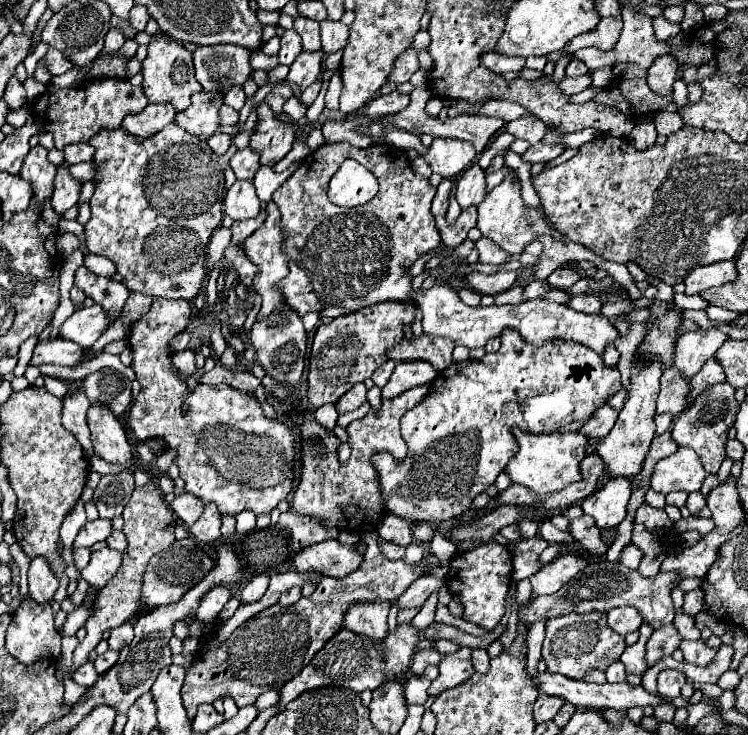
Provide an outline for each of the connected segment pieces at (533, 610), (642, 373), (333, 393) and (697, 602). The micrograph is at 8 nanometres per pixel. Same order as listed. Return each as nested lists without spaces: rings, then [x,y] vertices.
[[[605,558],[593,560],[585,570],[581,570],[565,588],[551,596],[537,596],[529,604],[521,606],[519,618],[531,626],[537,618],[555,618],[569,612],[587,614],[587,612],[609,612],[611,608],[619,606],[633,606],[643,614],[643,620],[649,622],[653,628],[661,628],[671,624],[675,617],[675,608],[671,602],[671,590],[681,582],[679,576],[673,572],[659,572],[655,578],[645,578],[639,570],[631,570],[623,564],[611,564]]]
[[[633,360],[633,374],[631,374],[631,386],[627,390],[629,398],[625,406],[619,412],[619,418],[613,426],[613,430],[601,440],[597,454],[605,462],[605,470],[609,478],[627,478],[631,480],[635,474],[641,472],[643,460],[649,452],[649,444],[655,436],[655,402],[657,402],[657,392],[659,392],[659,378],[661,378],[661,366],[657,362],[639,362]]]
[[[381,302],[369,308],[361,308],[351,314],[335,318],[331,324],[321,324],[315,330],[309,372],[307,372],[307,398],[319,408],[323,404],[335,404],[349,388],[371,378],[373,370],[385,362],[385,350],[403,340],[403,326],[411,324],[415,316],[413,304]]]
[[[701,589],[692,590],[686,592],[684,595],[684,605],[682,607],[683,612],[695,617],[701,610],[703,606],[703,592]]]

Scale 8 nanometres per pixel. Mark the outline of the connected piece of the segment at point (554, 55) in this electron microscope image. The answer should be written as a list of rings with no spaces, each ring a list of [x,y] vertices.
[[[615,16],[615,18],[603,18],[601,24],[589,32],[589,34],[581,34],[577,36],[565,50],[561,52],[551,52],[547,55],[549,61],[556,62],[563,54],[577,52],[585,46],[595,46],[599,50],[613,50],[613,46],[617,44],[619,40],[619,34],[621,34],[621,28],[623,28],[623,18],[621,16]]]

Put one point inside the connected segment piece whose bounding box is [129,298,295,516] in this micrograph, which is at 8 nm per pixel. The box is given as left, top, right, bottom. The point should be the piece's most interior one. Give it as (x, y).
(228, 452)

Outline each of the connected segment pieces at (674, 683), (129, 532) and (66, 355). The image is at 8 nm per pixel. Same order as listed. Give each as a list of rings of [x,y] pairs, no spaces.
[[[663,670],[659,674],[659,692],[667,698],[681,696],[681,688],[687,682],[687,676],[679,670]]]
[[[147,484],[143,488],[135,488],[129,504],[123,510],[123,532],[127,536],[127,548],[123,552],[123,564],[117,570],[117,576],[113,576],[113,580],[109,580],[109,584],[105,584],[105,588],[99,590],[97,594],[97,610],[95,614],[89,618],[87,622],[87,636],[85,640],[81,640],[73,652],[73,664],[69,668],[69,676],[73,678],[73,672],[83,666],[89,658],[89,652],[95,650],[95,646],[101,642],[103,632],[105,630],[113,630],[119,624],[131,620],[137,612],[137,604],[139,604],[139,592],[141,592],[141,576],[145,570],[145,564],[149,562],[151,556],[155,556],[157,552],[169,548],[175,542],[175,524],[177,518],[173,514],[173,510],[165,504],[163,500],[163,492],[157,484]]]
[[[55,338],[55,340],[41,340],[35,346],[29,366],[41,366],[41,364],[77,366],[83,360],[89,360],[89,356],[85,356],[85,350],[79,344],[73,344],[63,338]]]

